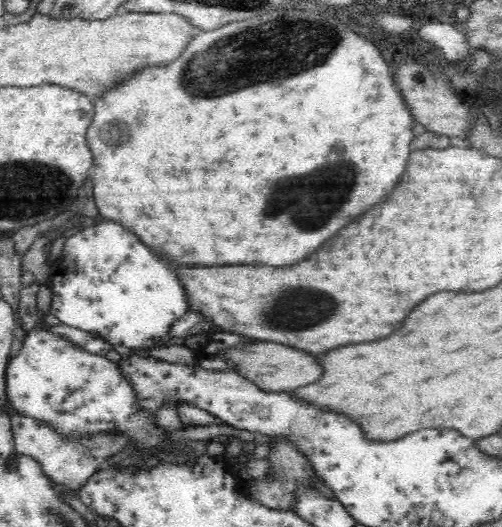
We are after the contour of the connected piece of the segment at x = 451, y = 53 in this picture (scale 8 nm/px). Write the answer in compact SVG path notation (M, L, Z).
M431 21L419 30L419 39L428 42L429 46L438 50L441 57L449 62L468 58L468 39L466 32L459 26Z

